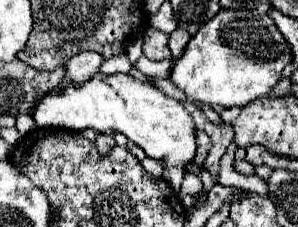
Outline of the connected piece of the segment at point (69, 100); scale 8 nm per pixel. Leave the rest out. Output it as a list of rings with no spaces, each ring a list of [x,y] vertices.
[[[95,74],[93,80],[89,80],[87,84],[79,86],[79,88],[67,88],[67,92],[59,92],[59,88],[55,88],[55,92],[47,94],[47,98],[43,98],[35,106],[33,120],[39,128],[69,128],[69,130],[93,128],[95,132],[103,132],[103,134],[111,134],[111,136],[115,132],[125,134],[131,142],[135,142],[139,148],[143,148],[149,158],[163,162],[163,180],[175,192],[179,192],[179,186],[187,174],[187,166],[193,162],[193,158],[197,154],[195,122],[193,122],[191,114],[185,110],[185,106],[179,100],[165,96],[155,86],[133,78],[131,74],[111,74],[111,76]]]

